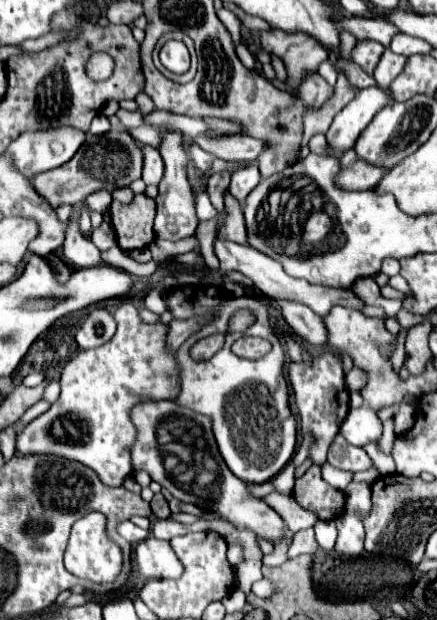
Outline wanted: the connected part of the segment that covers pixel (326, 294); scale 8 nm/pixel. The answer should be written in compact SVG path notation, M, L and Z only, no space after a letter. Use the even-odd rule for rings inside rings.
M216 241L214 251L216 251L216 257L220 259L220 269L224 273L228 273L228 271L244 273L270 299L278 299L278 301L284 299L284 301L302 303L302 305L310 307L320 317L326 317L334 305L344 305L344 307L350 307L350 309L358 309L358 295L352 289L312 285L306 279L294 279L280 267L280 263L276 263L268 255L264 255L264 253L260 253L260 251L256 251L256 249L248 247L248 245L238 245L238 243L230 243L230 241Z

